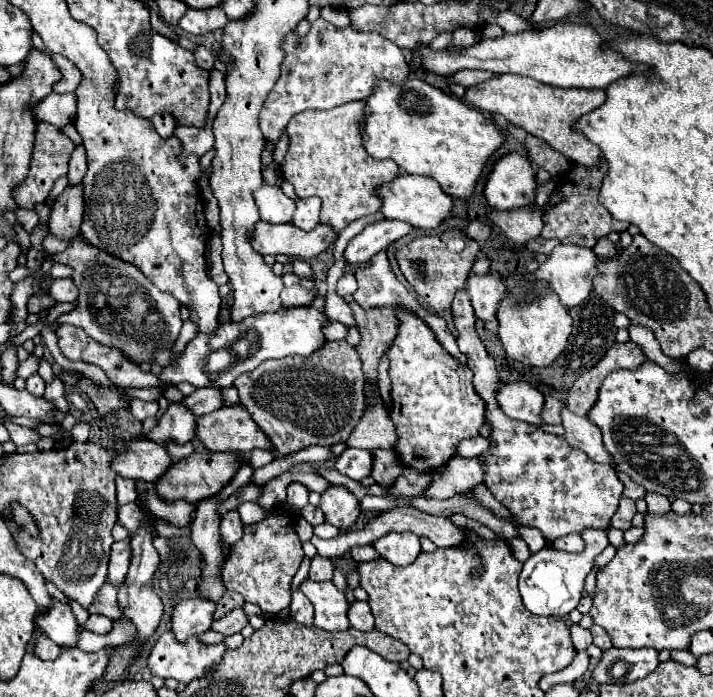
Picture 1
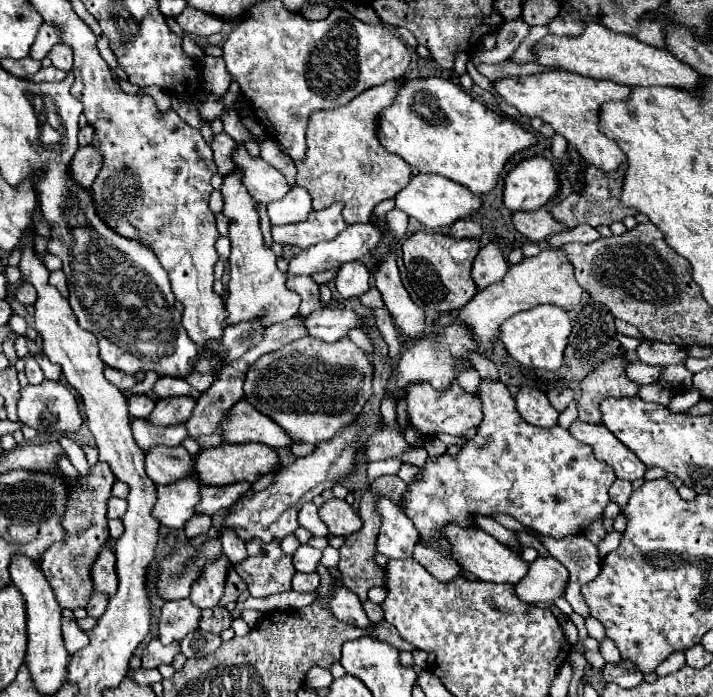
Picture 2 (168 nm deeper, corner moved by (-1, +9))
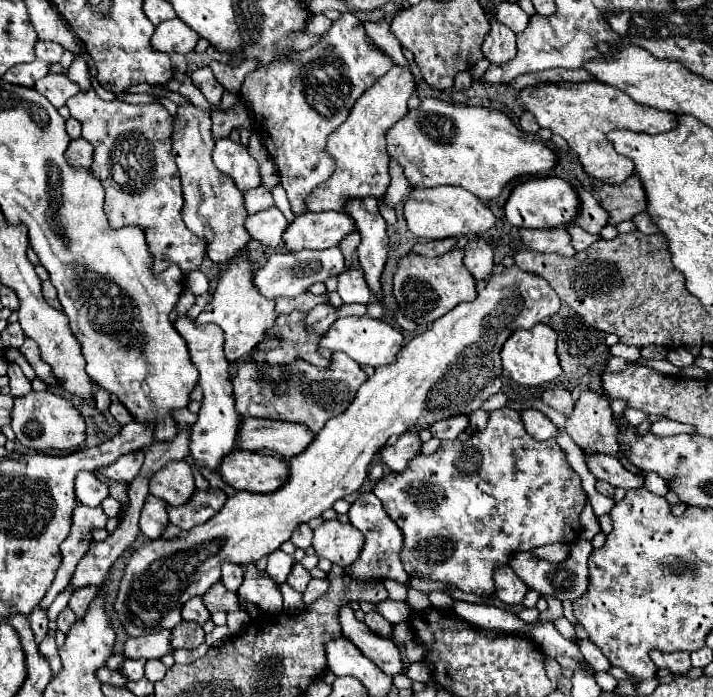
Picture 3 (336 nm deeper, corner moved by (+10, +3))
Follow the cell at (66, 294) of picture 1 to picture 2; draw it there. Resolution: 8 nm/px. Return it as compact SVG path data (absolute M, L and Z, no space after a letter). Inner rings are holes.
M52 271L52 273L50 273L50 283L52 283L64 297L68 297L68 287L66 287L66 275L64 275L64 271Z

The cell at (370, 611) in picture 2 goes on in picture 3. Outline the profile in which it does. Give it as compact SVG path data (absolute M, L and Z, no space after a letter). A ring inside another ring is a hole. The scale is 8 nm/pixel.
M371 611L371 613L365 613L365 617L363 617L363 623L373 631L373 633L377 633L377 635L381 635L381 637L391 637L391 631L393 631L393 625L385 619L385 617L381 617L379 613L375 613L375 611Z

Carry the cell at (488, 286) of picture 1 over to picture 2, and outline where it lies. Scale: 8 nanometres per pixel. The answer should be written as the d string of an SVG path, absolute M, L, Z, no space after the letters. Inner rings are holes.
M488 243L476 255L470 275L472 275L478 291L482 291L490 283L500 281L506 275L506 271L508 271L508 263L506 263L502 251L494 243Z

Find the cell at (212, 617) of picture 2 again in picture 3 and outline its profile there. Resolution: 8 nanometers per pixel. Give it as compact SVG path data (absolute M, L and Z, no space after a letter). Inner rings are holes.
M181 621L177 627L173 627L173 651L177 649L195 649L205 641L201 625L195 625L191 621Z

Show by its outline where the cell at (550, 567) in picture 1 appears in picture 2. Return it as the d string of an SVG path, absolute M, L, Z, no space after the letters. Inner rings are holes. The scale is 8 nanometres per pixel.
M538 557L528 565L528 575L520 579L516 585L516 595L524 603L554 603L558 597L566 593L570 573L568 569L554 557Z

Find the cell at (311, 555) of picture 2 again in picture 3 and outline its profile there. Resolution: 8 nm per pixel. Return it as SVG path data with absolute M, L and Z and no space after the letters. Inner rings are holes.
M277 549L267 559L267 573L269 573L269 577L273 577L275 583L285 583L287 577L289 577L289 573L291 573L293 561L295 559L291 555L287 555L281 549Z

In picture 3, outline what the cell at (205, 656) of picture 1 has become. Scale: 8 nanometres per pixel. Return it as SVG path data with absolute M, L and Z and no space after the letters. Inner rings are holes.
M125 659L119 673L123 677L127 677L129 681L137 681L143 677L143 667L145 667L145 661L141 661L141 659Z

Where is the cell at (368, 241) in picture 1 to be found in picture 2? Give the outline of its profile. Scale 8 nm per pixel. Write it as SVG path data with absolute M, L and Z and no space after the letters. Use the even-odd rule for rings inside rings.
M372 221L348 225L334 241L324 241L304 249L288 263L290 275L310 275L314 271L340 269L348 261L358 261L372 253L382 241L382 231Z

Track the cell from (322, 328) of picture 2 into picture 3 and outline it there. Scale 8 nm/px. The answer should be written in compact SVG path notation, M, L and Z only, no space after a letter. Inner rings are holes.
M343 317L343 319L337 319L337 323L331 325L331 329L321 337L321 347L331 349L331 351L343 351L355 363L371 365L371 367L393 363L395 355L403 349L403 345L405 345L405 337L397 329L393 329L385 321L371 319L371 317Z

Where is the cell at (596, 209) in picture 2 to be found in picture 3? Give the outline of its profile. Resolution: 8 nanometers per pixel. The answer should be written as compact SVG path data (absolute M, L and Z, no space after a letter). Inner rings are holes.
M631 175L621 185L601 185L595 193L601 207L611 213L609 225L619 225L621 221L633 219L637 213L647 209L645 189L637 175Z

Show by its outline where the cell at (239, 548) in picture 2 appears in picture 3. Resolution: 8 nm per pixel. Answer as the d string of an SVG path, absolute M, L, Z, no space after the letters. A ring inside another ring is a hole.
M223 565L221 567L223 571L223 585L229 589L229 591L237 591L243 583L243 569L239 565Z

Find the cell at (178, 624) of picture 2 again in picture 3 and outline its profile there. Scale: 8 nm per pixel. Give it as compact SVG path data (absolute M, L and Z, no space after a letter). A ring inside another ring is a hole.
M163 629L161 633L145 635L139 639L127 639L123 655L127 659L159 659L171 653L171 631Z

